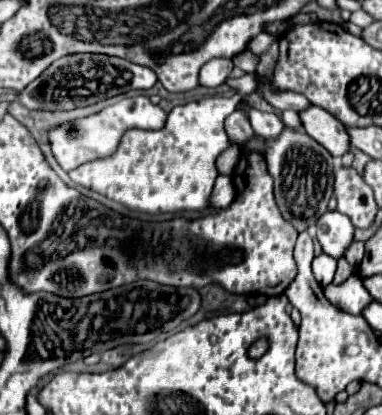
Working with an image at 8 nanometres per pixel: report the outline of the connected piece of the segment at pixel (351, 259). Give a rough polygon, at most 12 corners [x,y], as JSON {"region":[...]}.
{"region":[[354,240],[345,253],[353,269],[365,252],[364,243]]}

